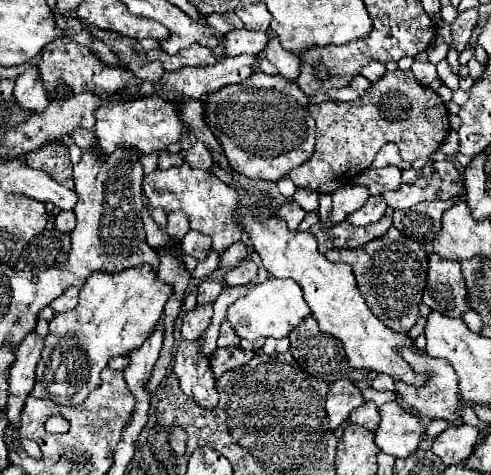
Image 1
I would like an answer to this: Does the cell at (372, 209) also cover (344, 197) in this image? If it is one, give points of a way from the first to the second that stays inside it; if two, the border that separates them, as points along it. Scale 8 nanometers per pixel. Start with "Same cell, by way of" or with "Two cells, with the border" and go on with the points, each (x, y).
Two cells, with the border (346, 221), (353, 212), (356, 212), (365, 204), (370, 195)

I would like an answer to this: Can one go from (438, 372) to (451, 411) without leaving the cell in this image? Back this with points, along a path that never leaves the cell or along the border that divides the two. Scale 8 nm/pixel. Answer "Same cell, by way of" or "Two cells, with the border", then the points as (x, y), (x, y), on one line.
Same cell, by way of (448, 389)

